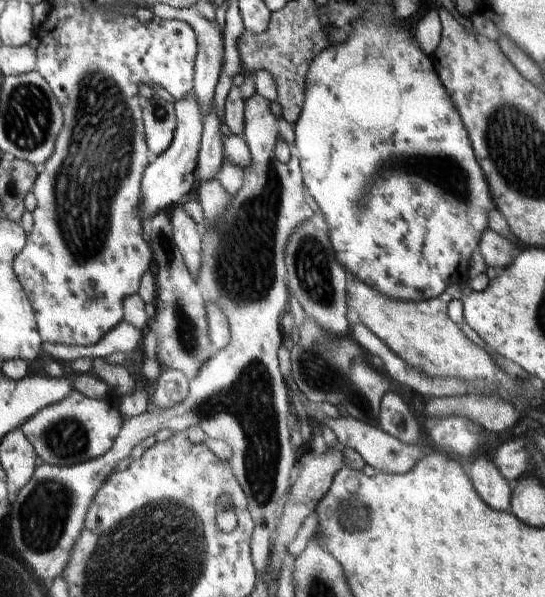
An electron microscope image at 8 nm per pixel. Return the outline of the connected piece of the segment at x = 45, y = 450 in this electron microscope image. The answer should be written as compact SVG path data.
M74 390L62 401L41 409L25 421L20 431L45 464L73 466L107 454L113 447L124 421L108 398L89 398Z

